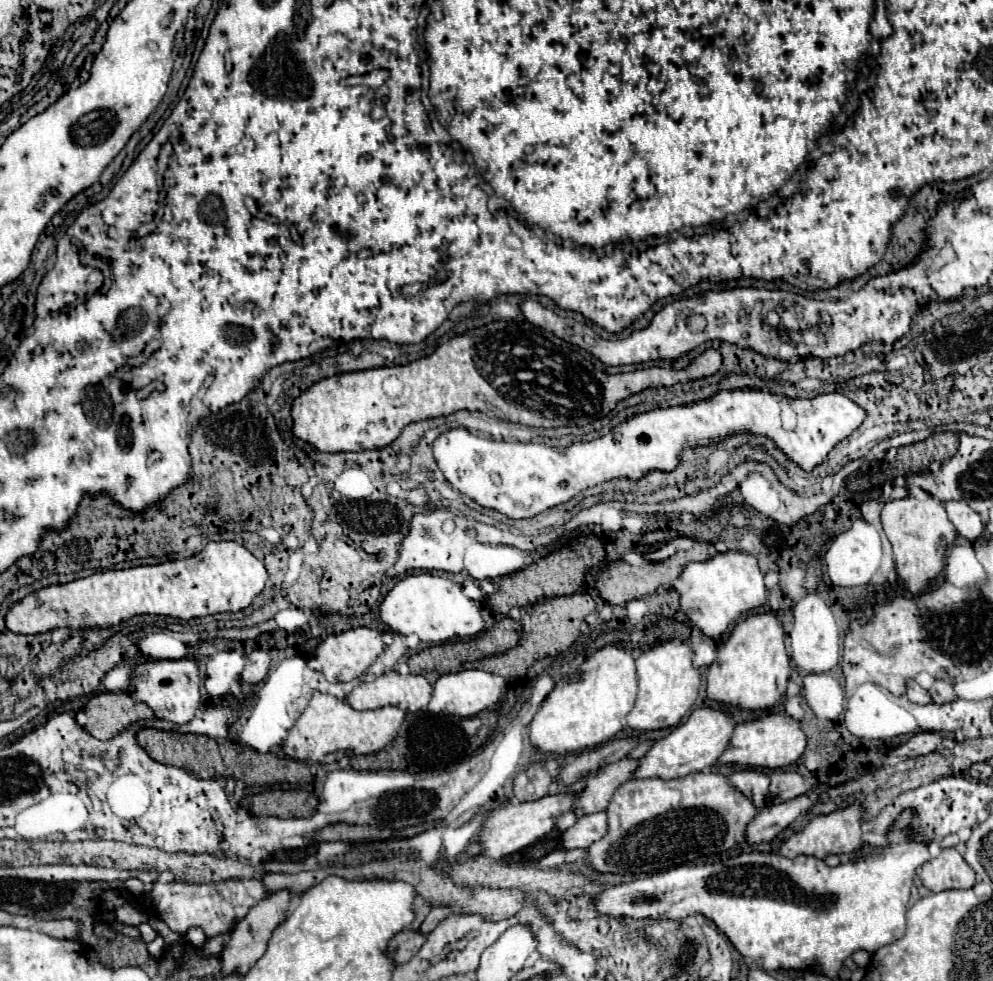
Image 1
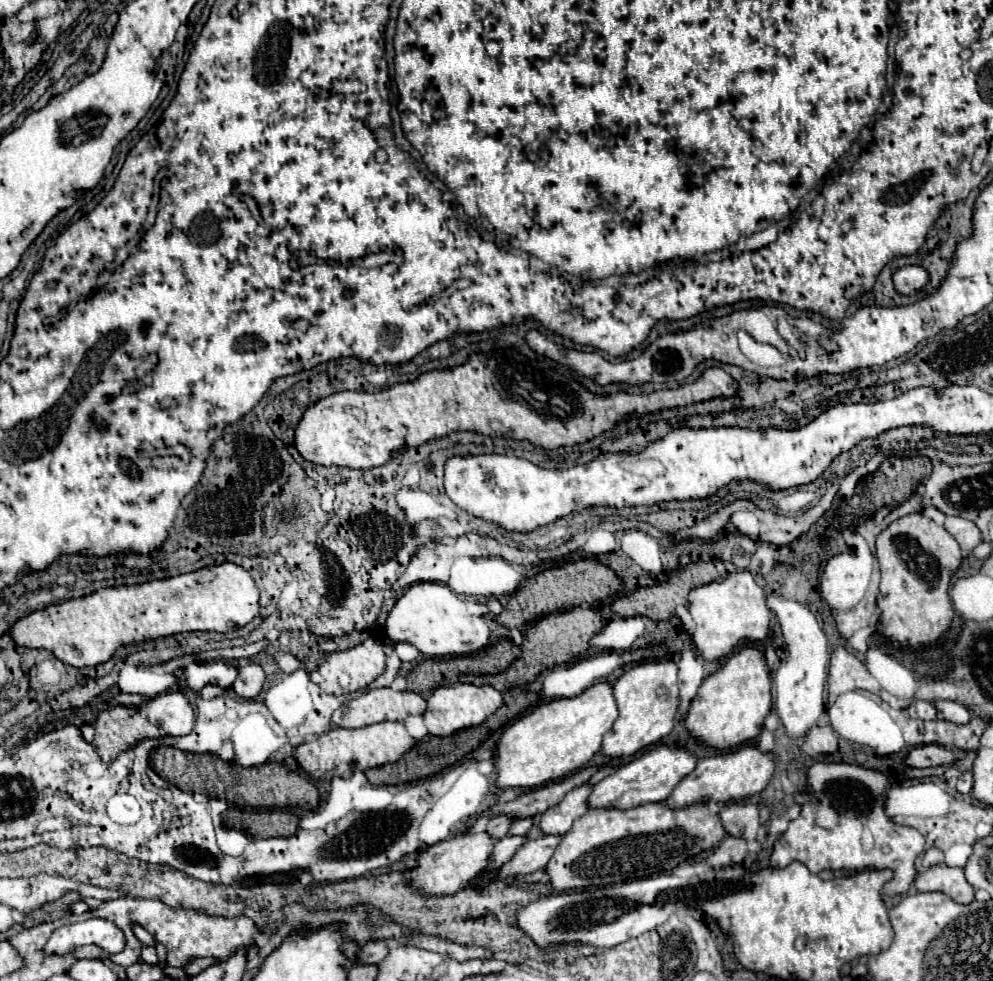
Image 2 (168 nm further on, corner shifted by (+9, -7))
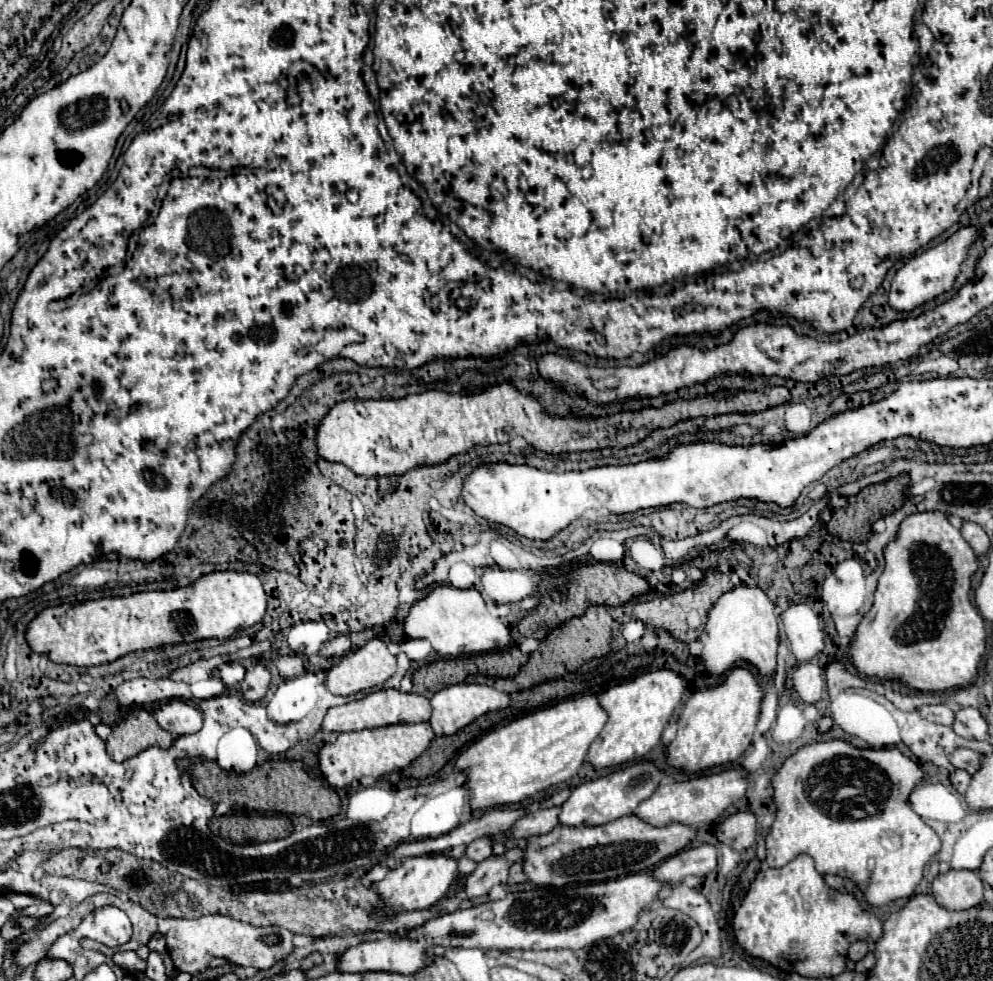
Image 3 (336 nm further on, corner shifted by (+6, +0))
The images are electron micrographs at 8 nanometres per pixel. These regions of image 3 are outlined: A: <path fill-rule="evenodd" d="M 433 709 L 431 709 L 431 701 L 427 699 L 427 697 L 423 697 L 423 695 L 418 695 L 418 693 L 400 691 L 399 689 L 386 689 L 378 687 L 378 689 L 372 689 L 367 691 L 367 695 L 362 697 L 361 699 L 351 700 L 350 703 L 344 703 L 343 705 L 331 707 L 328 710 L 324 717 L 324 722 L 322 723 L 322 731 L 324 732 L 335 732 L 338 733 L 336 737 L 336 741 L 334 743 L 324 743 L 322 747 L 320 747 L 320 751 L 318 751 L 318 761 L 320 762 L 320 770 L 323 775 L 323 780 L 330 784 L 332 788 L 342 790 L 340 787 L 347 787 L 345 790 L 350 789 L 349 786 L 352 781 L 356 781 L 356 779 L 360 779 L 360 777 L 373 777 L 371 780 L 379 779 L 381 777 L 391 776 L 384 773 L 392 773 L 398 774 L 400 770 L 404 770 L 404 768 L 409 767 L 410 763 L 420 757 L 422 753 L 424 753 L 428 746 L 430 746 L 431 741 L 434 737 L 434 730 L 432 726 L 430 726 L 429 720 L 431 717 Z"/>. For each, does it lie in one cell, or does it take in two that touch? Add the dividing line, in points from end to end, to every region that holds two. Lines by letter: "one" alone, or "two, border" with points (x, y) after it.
A: two, border (428, 721), (397, 722), (338, 733)

